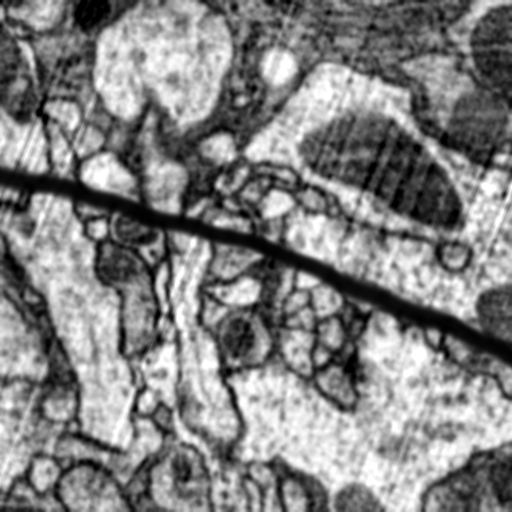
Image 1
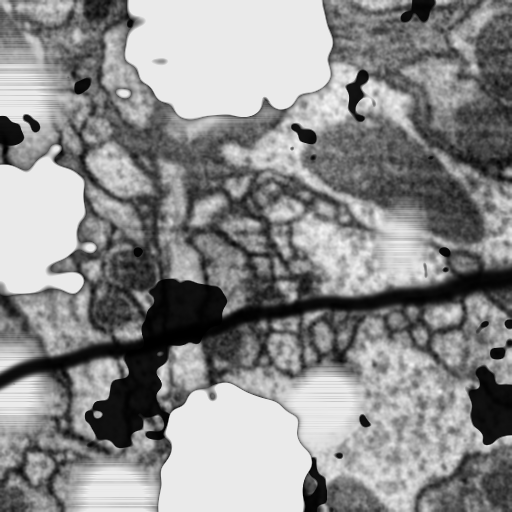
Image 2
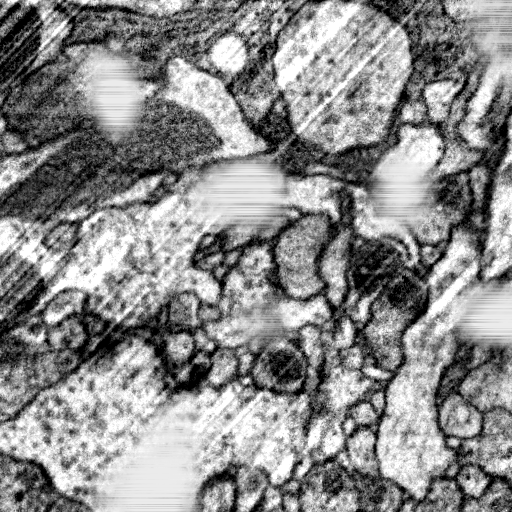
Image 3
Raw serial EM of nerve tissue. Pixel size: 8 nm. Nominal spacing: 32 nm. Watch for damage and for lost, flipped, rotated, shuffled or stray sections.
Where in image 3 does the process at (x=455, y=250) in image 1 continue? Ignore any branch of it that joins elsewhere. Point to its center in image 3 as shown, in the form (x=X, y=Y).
(x=58, y=238)

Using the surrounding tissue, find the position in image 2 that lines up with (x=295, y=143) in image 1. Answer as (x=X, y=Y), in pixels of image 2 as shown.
(x=302, y=149)

